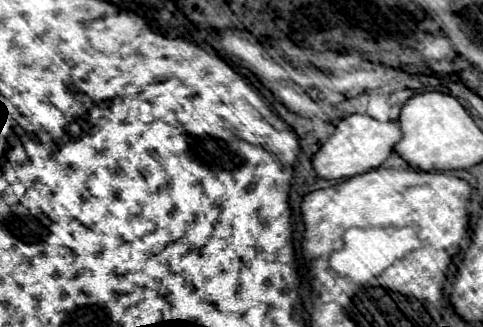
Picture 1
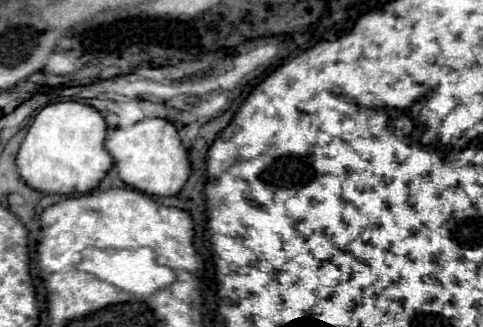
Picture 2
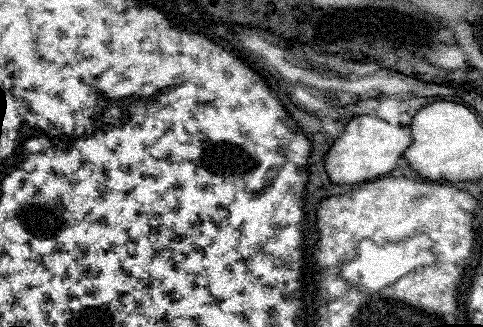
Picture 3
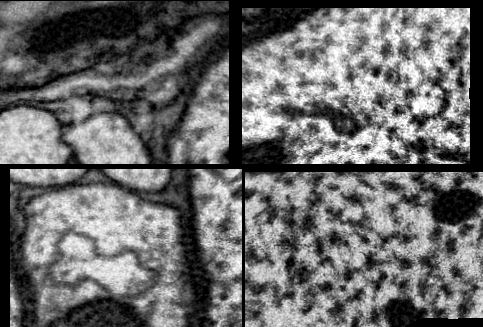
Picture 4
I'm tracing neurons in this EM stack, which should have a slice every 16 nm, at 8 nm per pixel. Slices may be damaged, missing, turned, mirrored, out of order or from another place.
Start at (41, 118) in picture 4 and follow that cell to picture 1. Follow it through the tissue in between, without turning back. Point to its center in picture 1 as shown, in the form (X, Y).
(439, 135)

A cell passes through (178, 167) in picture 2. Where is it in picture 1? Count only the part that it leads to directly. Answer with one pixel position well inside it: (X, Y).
(359, 145)

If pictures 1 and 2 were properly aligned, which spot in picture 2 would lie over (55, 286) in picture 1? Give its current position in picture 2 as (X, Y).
(459, 293)

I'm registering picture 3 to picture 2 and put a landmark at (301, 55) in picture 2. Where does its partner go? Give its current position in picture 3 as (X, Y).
(218, 46)

